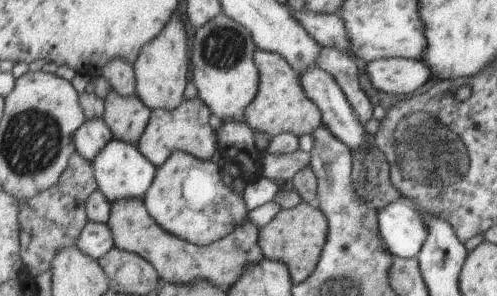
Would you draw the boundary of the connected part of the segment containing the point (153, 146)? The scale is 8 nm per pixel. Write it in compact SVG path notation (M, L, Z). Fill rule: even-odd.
M202 97L185 99L184 104L176 110L158 108L153 110L153 118L140 140L139 148L158 167L164 166L170 156L178 151L188 152L202 160L212 160L216 152L220 151L218 134L213 125L214 118L210 105L206 104Z

